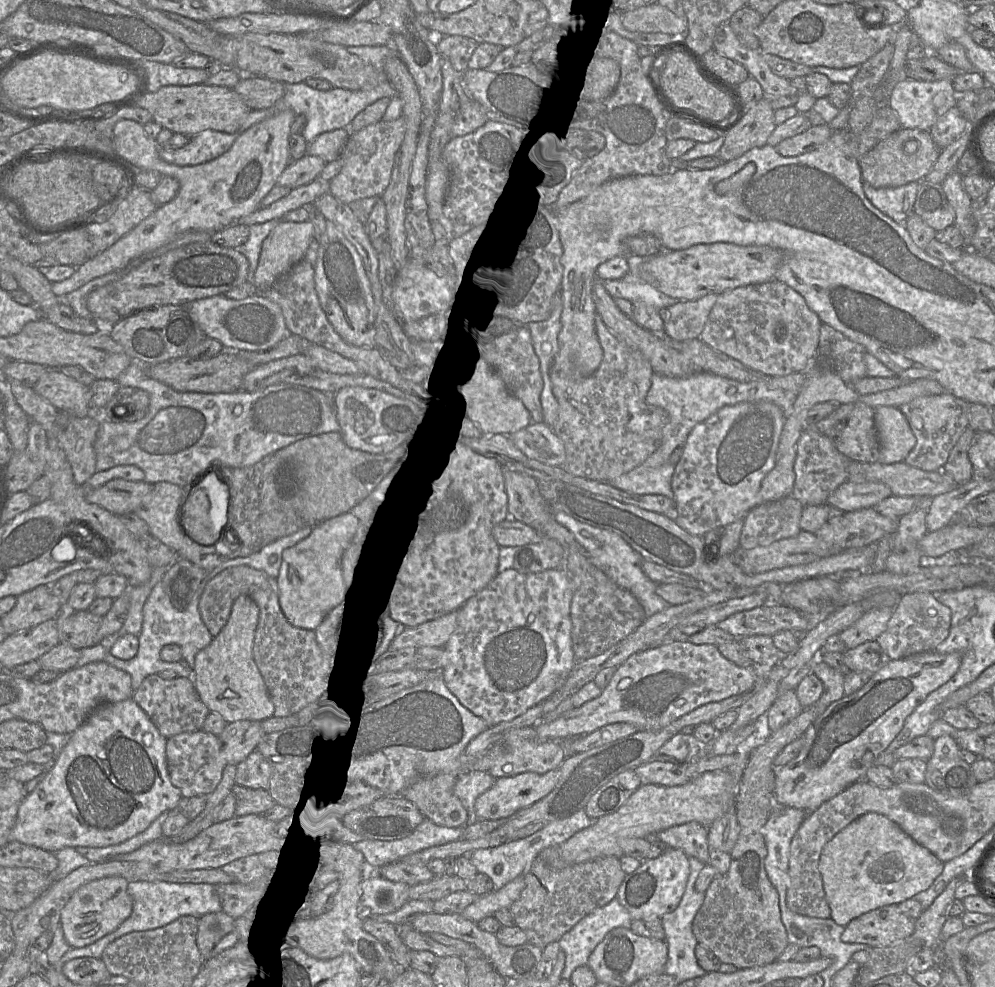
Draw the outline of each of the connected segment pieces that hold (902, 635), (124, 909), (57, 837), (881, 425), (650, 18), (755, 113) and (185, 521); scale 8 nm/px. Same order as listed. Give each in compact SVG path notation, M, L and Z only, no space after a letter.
M905 593L902 594L898 605L893 609L885 631L878 636L876 642L891 660L902 659L934 651L949 635L950 626L950 609L938 602L932 593Z
M108 877L80 887L61 911L60 926L71 948L94 944L113 933L132 913L133 901L128 894L129 882L121 877Z
M131 698L93 710L58 753L56 763L21 802L8 842L17 841L54 852L66 847L107 847L146 830L162 813L174 809L183 797L171 783L165 738L144 710Z
M879 406L874 410L880 441L878 462L894 464L904 462L916 444L906 416L899 407Z
M659 4L639 8L634 13L625 13L626 26L632 32L664 33L671 36L683 36L687 31L687 20Z
M766 96L747 107L742 120L728 134L725 134L723 145L717 156L726 162L753 148L764 146L777 126L774 112L769 97Z
M214 471L204 473L193 486L184 488L180 524L184 532L203 546L214 546L220 539L228 521L229 488L221 475Z

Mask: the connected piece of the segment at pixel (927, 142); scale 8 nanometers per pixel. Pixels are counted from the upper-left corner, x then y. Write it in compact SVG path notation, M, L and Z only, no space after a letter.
M901 127L859 158L863 182L873 187L899 187L909 182L921 182L939 157L940 149L930 131Z

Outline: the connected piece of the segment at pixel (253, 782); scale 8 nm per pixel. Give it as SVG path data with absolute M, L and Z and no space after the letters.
M257 749L236 765L235 783L240 786L267 790L270 776L271 766Z

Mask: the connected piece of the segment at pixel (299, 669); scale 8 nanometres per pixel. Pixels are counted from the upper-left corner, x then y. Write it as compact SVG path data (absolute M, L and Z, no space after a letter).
M236 566L212 578L199 601L201 618L213 637L226 625L233 603L241 595L249 596L259 608L253 657L273 702L274 716L298 713L331 689L333 684L325 670L315 632L288 622L280 607L275 578L249 566Z

